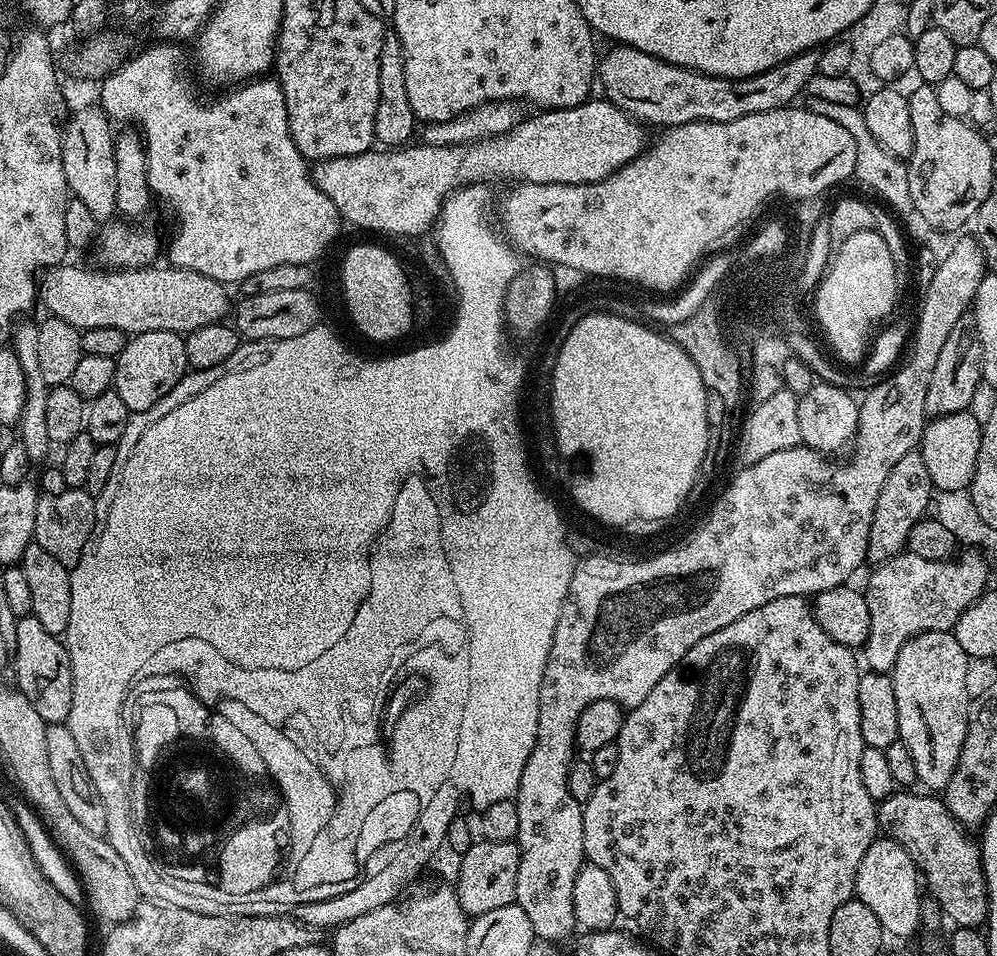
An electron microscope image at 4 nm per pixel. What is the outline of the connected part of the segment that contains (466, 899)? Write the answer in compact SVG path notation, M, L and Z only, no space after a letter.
M483 838L477 841L477 844L472 844L465 850L454 881L458 902L462 902L462 910L472 918L486 914L490 910L498 910L498 906L516 903L520 861L520 845L511 840L501 844Z

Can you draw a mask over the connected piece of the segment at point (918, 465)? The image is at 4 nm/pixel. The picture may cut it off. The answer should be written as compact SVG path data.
M919 451L898 458L898 463L886 474L886 482L882 482L882 490L878 494L878 506L874 506L874 522L870 522L870 538L868 539L869 565L884 564L890 558L899 556L905 551L910 530L919 520L925 519L928 503L934 497L934 489L930 482L930 474L926 471L926 462L922 462Z

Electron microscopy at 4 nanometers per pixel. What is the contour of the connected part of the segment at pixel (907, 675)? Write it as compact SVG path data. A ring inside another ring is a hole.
M953 631L920 632L902 646L890 673L897 699L900 739L910 750L917 781L932 792L949 784L965 742L972 697L966 682L969 661Z

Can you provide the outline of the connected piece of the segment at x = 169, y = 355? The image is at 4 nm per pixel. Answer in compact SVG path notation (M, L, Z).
M166 330L143 332L137 336L128 336L122 354L116 357L112 386L118 398L126 402L129 413L141 412L150 410L150 406L154 406L154 402L158 402L162 394L167 394L187 371L189 371L189 366L186 346L181 333Z

